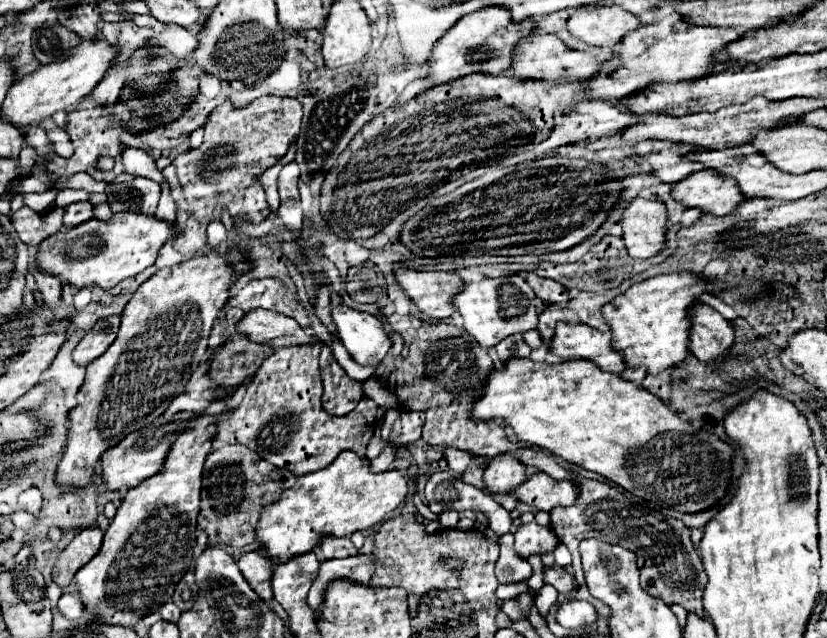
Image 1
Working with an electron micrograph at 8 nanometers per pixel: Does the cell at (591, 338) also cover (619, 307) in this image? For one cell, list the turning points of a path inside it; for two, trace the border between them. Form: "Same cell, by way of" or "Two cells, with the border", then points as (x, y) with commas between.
Two cells, with the border (610, 331), (610, 334), (612, 334), (612, 342), (614, 343), (614, 350), (621, 352), (622, 358), (624, 358), (626, 366), (628, 368)

